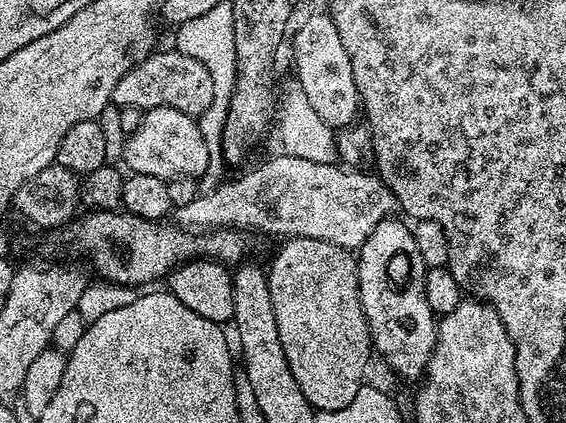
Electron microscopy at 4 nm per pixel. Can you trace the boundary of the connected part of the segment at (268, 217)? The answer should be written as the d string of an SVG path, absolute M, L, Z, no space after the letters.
M278 153L239 179L227 178L212 193L198 194L190 204L173 208L172 219L179 228L193 232L233 227L281 237L312 237L357 249L380 221L396 211L394 194L377 174L362 170L366 169L347 169L337 162L304 161L304 157Z

